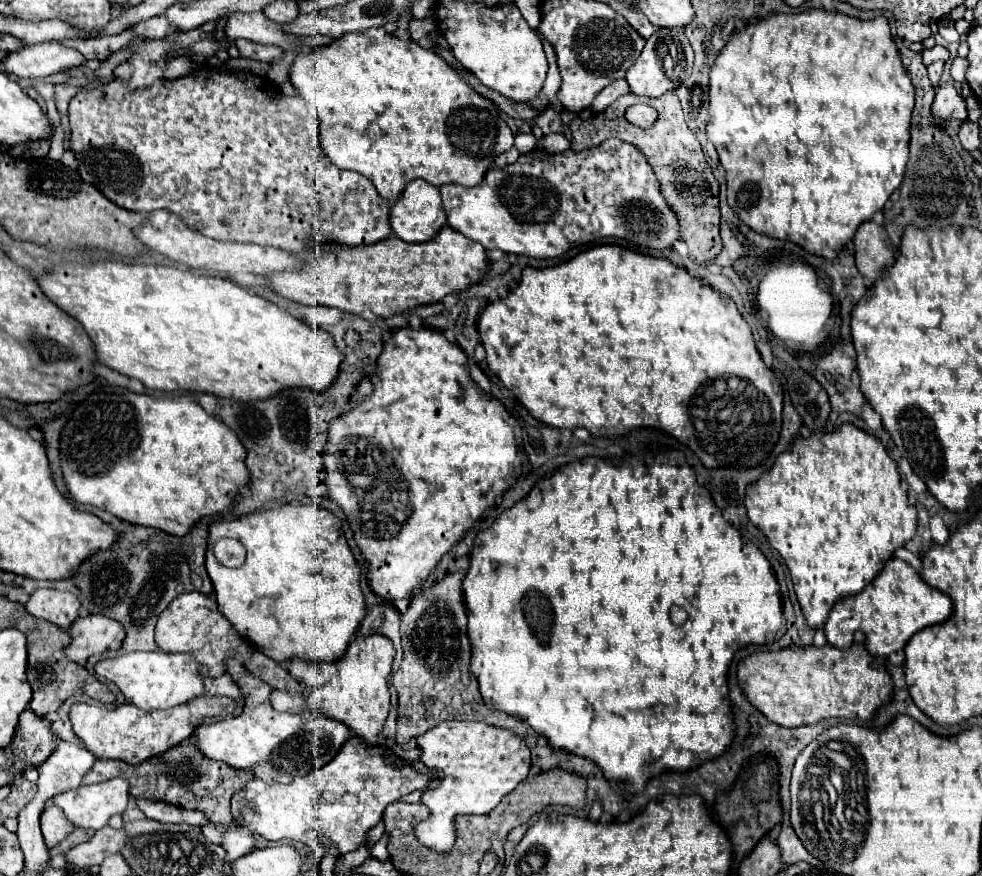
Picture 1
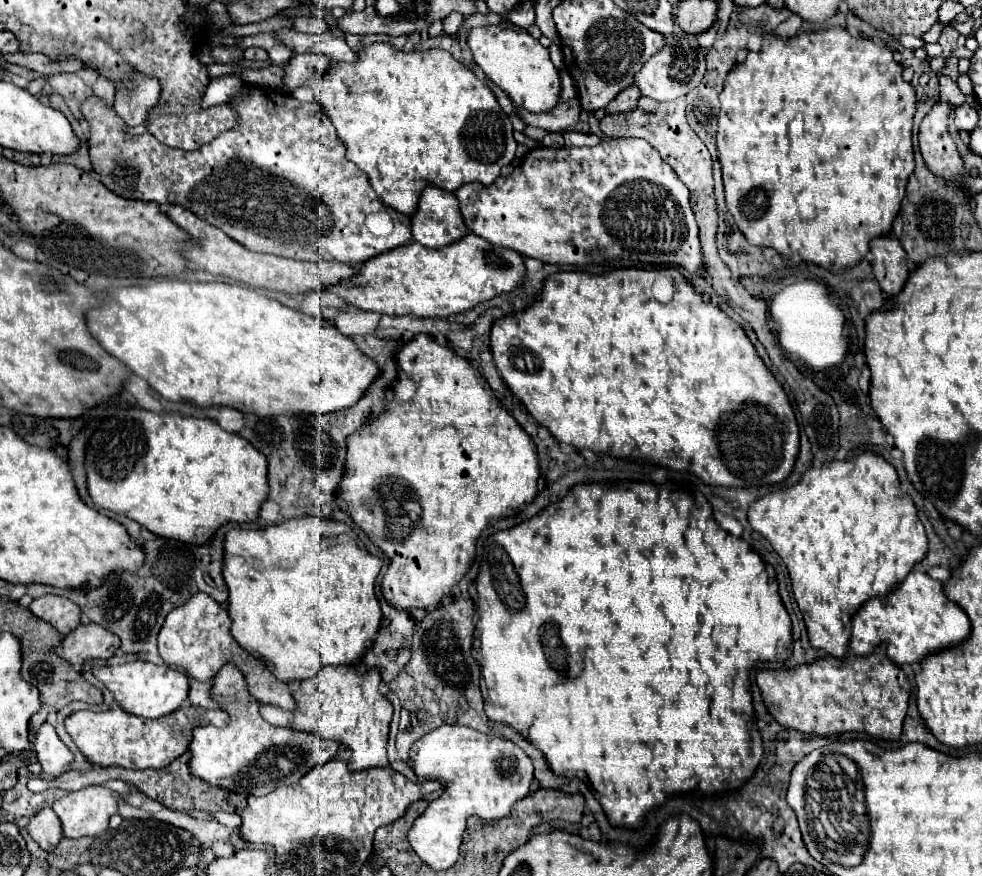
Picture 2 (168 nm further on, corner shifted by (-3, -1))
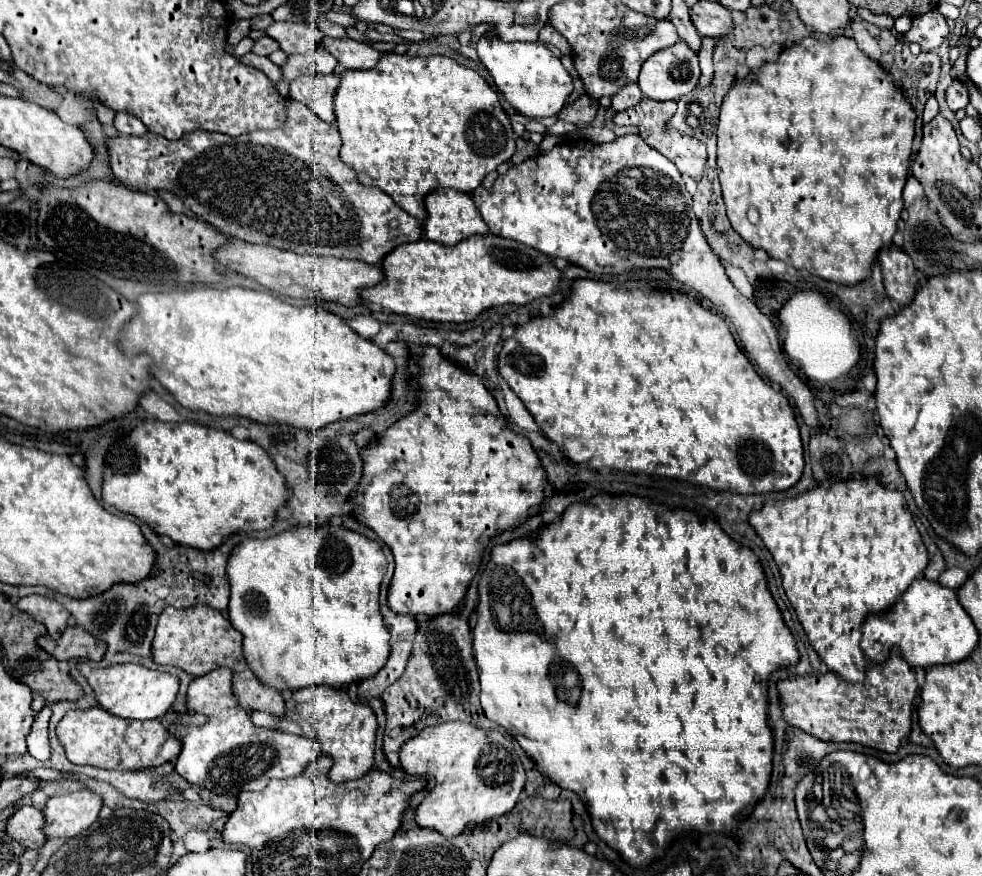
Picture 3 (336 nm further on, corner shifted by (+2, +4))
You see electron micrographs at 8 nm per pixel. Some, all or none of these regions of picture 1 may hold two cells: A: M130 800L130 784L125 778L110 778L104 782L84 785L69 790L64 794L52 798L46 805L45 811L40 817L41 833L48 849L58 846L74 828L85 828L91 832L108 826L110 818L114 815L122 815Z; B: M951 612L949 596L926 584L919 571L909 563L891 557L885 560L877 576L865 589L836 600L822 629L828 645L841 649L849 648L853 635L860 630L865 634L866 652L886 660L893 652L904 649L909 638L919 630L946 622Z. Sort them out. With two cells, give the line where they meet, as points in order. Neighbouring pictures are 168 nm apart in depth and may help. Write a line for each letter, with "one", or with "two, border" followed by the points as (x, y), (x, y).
A: two, border (51, 802), (64, 814), (76, 826)
B: one

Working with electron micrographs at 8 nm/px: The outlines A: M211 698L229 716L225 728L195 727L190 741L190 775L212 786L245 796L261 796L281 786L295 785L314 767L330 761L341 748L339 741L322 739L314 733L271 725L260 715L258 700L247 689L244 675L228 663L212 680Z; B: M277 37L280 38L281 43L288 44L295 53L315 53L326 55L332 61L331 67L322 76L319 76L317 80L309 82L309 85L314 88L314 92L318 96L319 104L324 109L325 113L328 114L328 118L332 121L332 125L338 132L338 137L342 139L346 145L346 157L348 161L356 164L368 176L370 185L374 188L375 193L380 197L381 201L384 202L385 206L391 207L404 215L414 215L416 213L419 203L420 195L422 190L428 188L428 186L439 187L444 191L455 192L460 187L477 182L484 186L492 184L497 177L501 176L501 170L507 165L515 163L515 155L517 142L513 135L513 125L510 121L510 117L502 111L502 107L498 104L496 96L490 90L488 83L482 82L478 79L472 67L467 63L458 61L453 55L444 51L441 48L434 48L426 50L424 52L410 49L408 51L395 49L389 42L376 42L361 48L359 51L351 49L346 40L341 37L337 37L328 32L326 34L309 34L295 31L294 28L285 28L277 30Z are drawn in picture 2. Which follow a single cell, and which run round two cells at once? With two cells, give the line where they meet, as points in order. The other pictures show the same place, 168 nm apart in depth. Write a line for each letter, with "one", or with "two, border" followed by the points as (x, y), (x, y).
A: one
B: two, border (358, 51), (354, 62), (332, 62)

